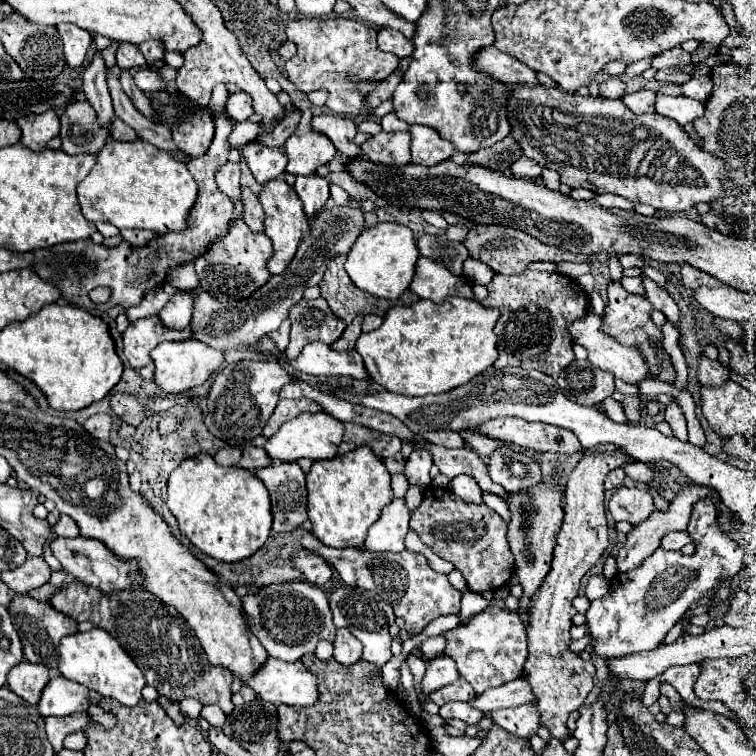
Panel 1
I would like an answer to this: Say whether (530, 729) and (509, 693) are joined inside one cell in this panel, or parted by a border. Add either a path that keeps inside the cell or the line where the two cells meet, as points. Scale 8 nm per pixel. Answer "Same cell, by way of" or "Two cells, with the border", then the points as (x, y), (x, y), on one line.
Two cells, with the border (485, 715), (492, 712), (492, 710), (499, 710), (500, 708), (515, 708), (516, 706), (523, 706), (524, 704), (536, 703)

